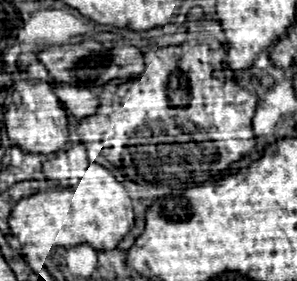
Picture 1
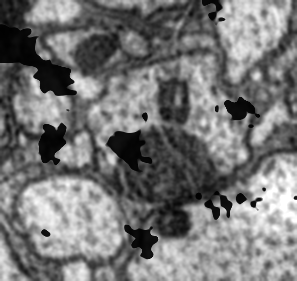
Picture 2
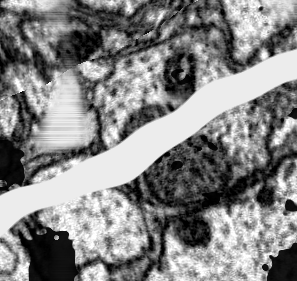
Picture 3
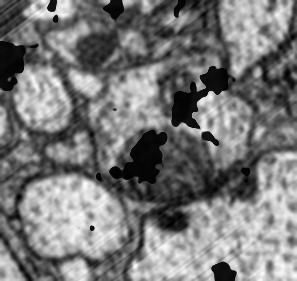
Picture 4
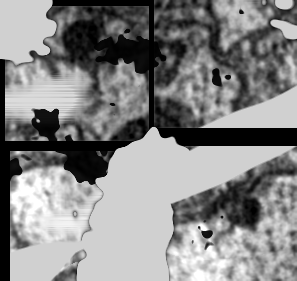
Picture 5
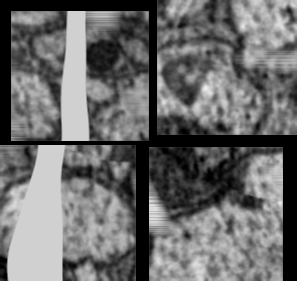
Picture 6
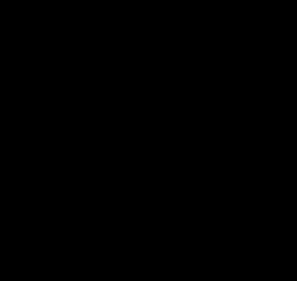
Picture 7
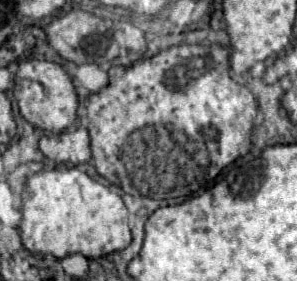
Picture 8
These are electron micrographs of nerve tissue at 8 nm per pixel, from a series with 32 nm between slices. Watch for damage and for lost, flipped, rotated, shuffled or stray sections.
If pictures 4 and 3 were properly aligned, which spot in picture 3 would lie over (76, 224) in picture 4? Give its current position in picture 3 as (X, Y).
(96, 229)

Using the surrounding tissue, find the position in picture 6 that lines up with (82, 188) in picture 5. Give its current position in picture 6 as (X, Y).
(101, 198)

